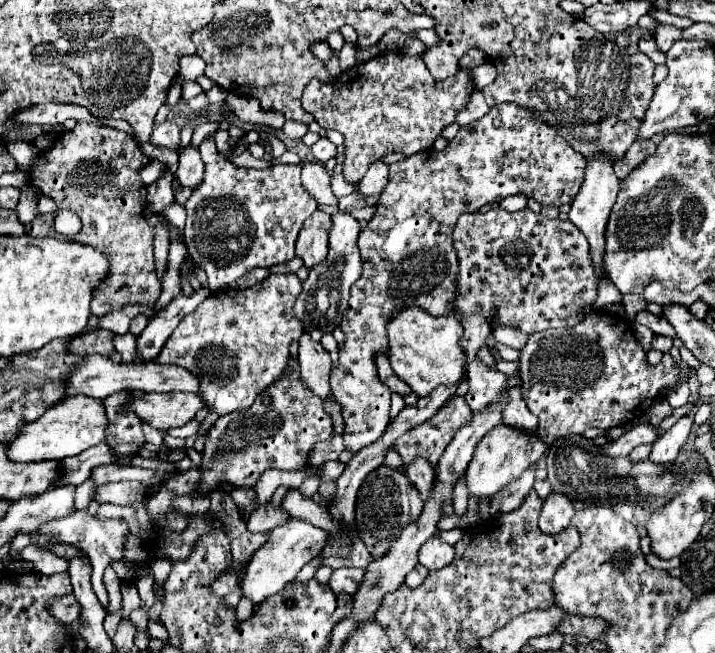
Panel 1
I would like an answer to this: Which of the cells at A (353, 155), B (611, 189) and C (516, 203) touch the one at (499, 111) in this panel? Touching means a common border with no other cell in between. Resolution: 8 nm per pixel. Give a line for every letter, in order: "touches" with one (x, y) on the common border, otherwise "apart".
A: touches (419, 152)
B: touches (582, 183)
C: touches (514, 194)

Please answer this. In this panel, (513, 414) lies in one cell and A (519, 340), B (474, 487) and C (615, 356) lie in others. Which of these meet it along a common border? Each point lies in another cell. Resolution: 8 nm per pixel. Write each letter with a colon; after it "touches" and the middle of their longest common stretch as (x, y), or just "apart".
A: apart
B: touches (518, 429)
C: touches (528, 409)

